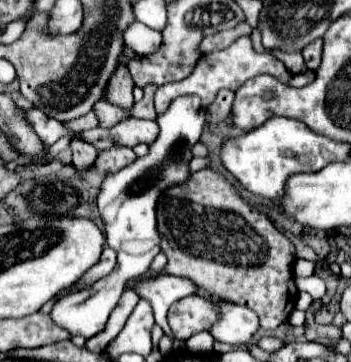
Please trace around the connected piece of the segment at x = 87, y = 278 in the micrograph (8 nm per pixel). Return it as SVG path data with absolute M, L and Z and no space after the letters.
M106 247L106 249L102 251L102 255L100 255L100 261L98 261L94 267L90 267L74 287L92 285L92 283L96 283L98 279L110 275L114 267L116 267L116 251L112 251L110 247Z

